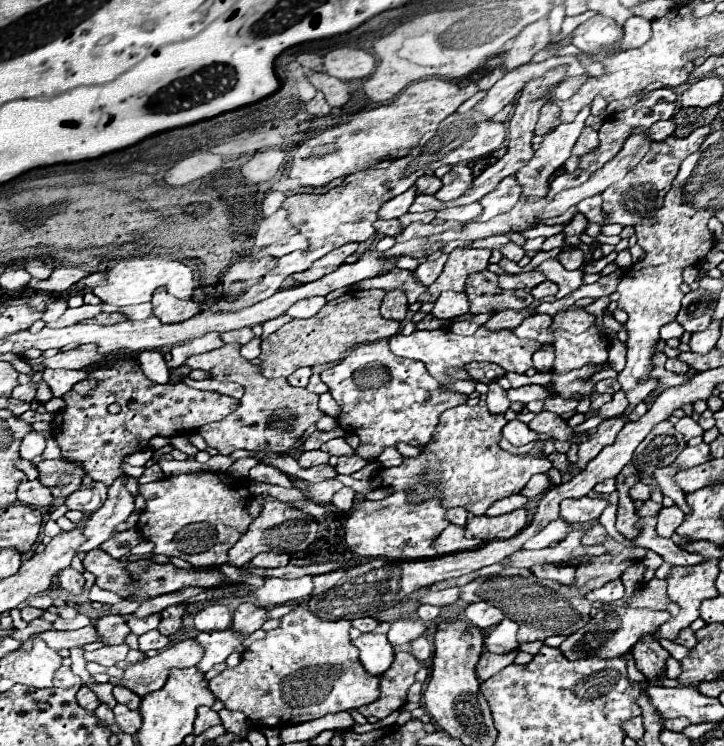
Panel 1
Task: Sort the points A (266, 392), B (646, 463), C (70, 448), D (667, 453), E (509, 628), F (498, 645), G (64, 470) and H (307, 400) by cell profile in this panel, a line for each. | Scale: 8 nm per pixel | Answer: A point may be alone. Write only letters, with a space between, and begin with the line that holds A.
A H
B D
C
E F
G

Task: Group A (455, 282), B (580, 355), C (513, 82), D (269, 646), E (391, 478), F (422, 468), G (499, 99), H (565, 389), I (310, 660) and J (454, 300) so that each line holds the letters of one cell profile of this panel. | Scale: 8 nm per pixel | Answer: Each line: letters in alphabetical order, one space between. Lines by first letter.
A
B
C G
D I
E F
H
J

